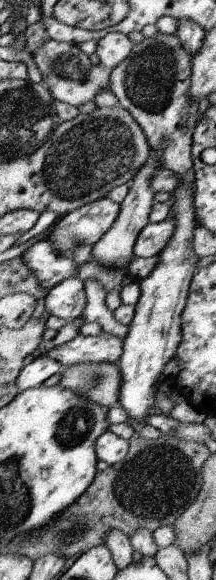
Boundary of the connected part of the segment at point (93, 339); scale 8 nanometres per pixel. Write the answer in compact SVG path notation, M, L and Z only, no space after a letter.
M101 330L96 336L78 334L44 355L67 367L76 363L116 362L122 351L123 340Z

